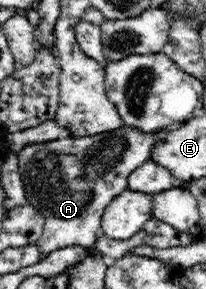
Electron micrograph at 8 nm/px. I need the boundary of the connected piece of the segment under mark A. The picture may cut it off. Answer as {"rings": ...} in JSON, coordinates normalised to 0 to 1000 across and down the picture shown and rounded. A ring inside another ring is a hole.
{"rings":[[[602,429],[553,453],[427,474],[330,474],[121,502],[87,533],[131,706],[214,744],[209,813],[175,851],[209,886],[301,855],[398,851],[447,869],[490,803],[515,716],[617,657],[621,609],[728,554],[738,516],[786,488],[777,453],[709,460]]]}

